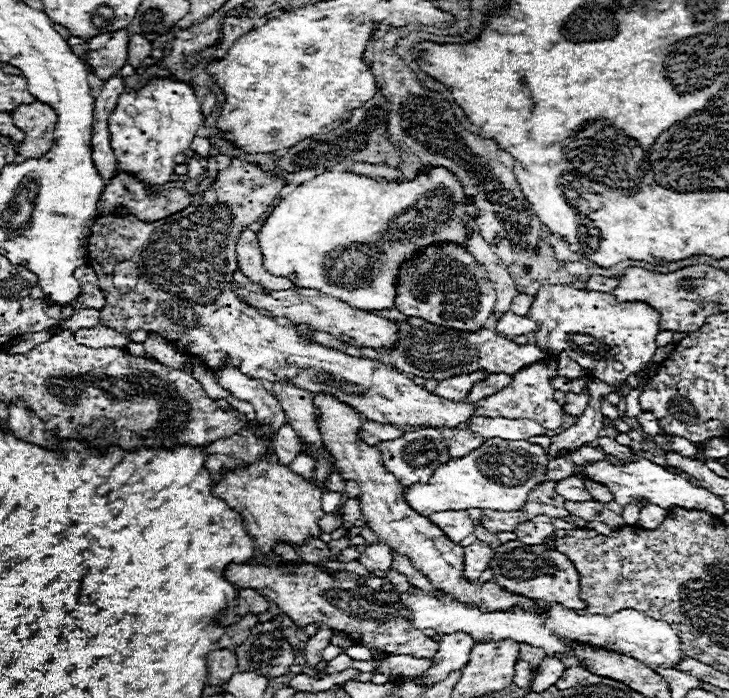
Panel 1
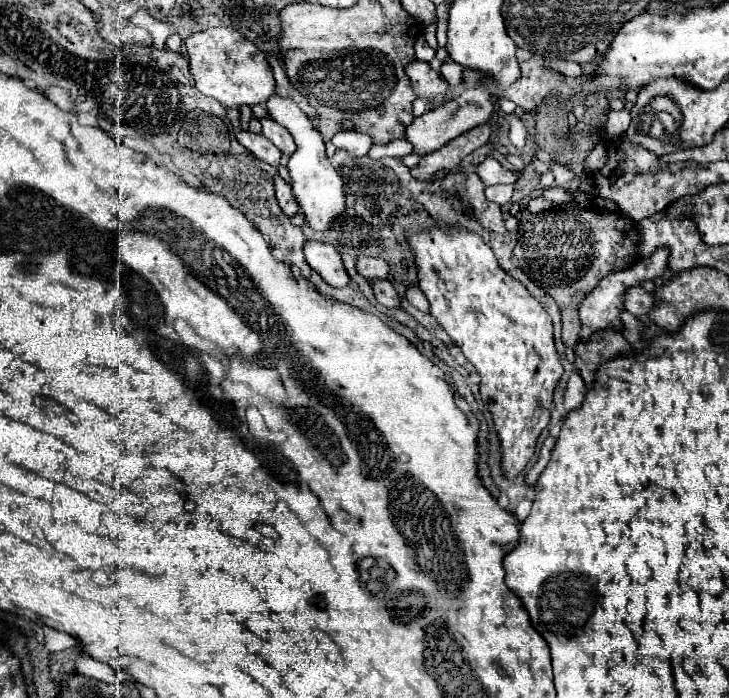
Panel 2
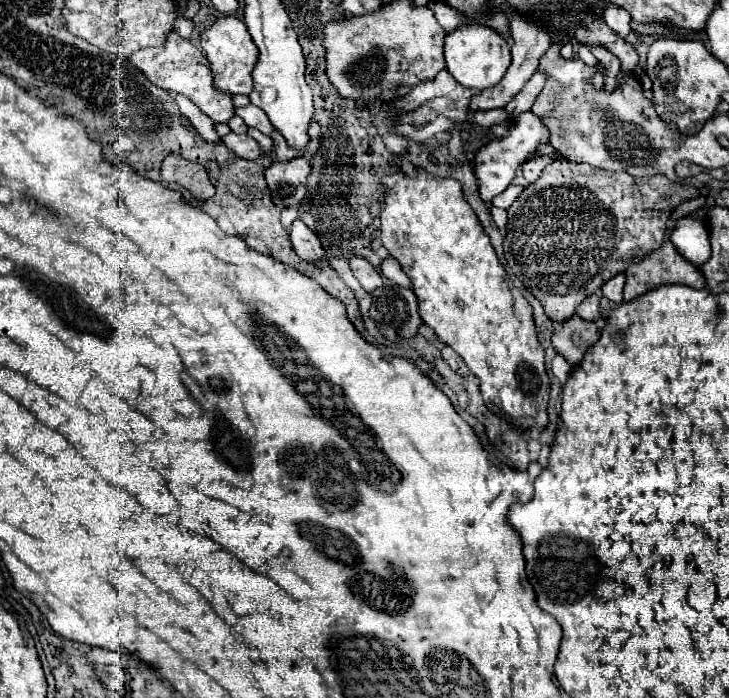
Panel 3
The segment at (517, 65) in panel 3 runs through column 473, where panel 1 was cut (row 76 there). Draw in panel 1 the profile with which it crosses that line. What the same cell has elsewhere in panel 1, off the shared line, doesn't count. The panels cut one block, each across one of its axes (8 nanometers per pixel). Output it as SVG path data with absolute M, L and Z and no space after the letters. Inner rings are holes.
M116 30L88 40L88 62L100 80L108 80L126 64L128 38L126 30Z

